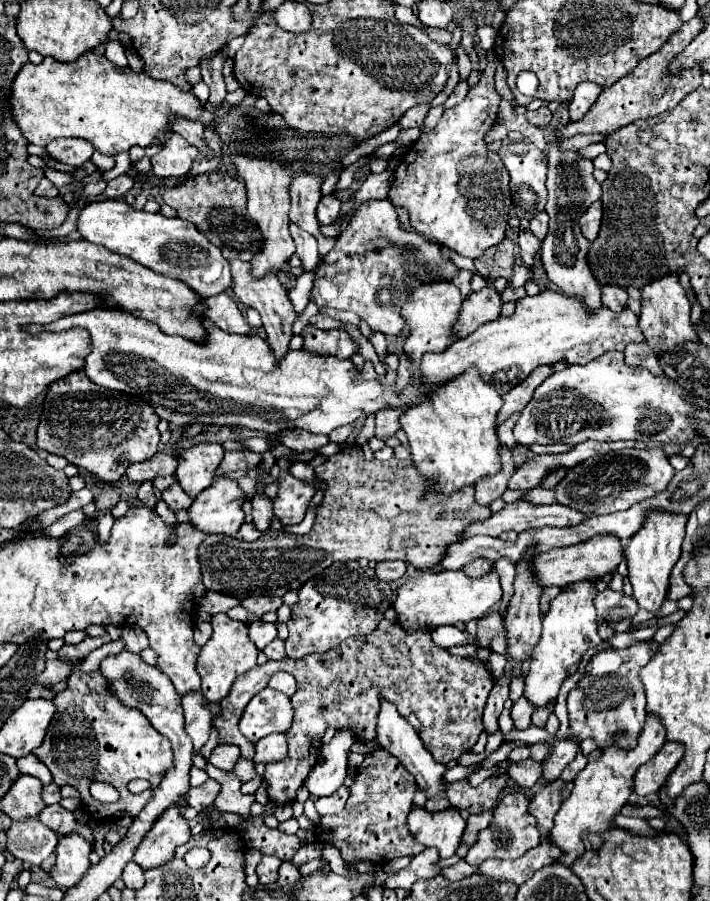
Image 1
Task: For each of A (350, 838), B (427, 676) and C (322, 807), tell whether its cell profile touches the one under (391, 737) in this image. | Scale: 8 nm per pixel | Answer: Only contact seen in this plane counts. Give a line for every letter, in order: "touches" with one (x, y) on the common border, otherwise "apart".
A: touches (400, 763)
B: touches (379, 713)
C: apart

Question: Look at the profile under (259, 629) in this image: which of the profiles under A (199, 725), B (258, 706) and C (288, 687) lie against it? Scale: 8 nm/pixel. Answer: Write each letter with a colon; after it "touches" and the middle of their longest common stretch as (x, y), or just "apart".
A: apart
B: apart
C: apart

